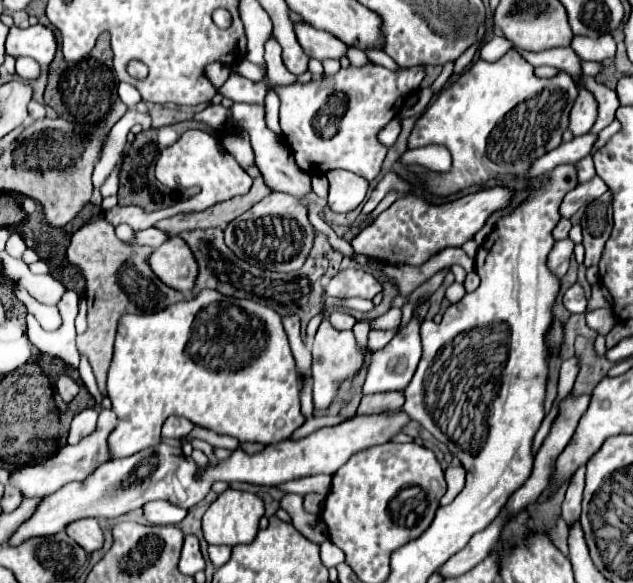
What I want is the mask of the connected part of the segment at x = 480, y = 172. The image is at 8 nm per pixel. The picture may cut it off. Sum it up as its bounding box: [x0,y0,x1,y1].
[408,49,578,195]

